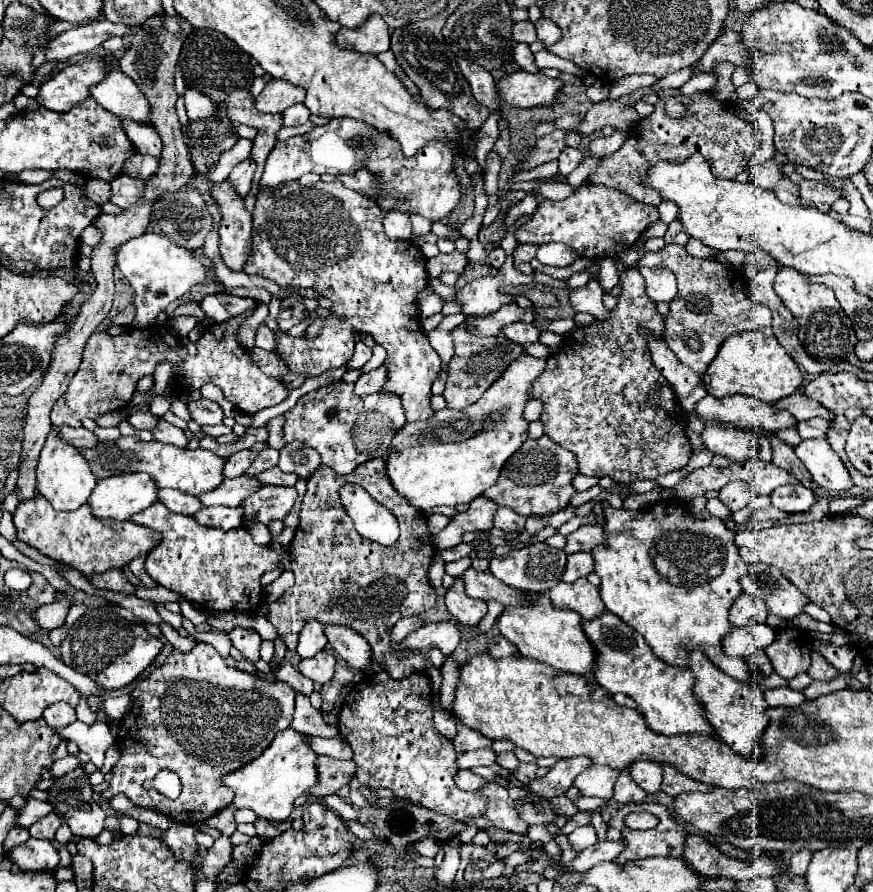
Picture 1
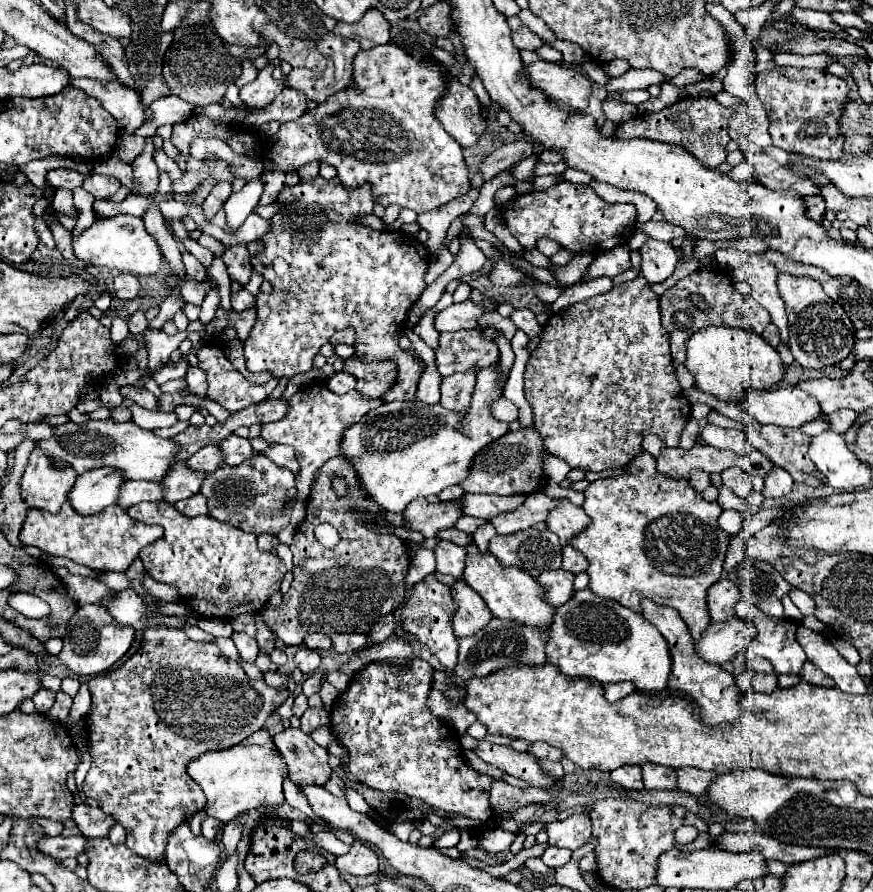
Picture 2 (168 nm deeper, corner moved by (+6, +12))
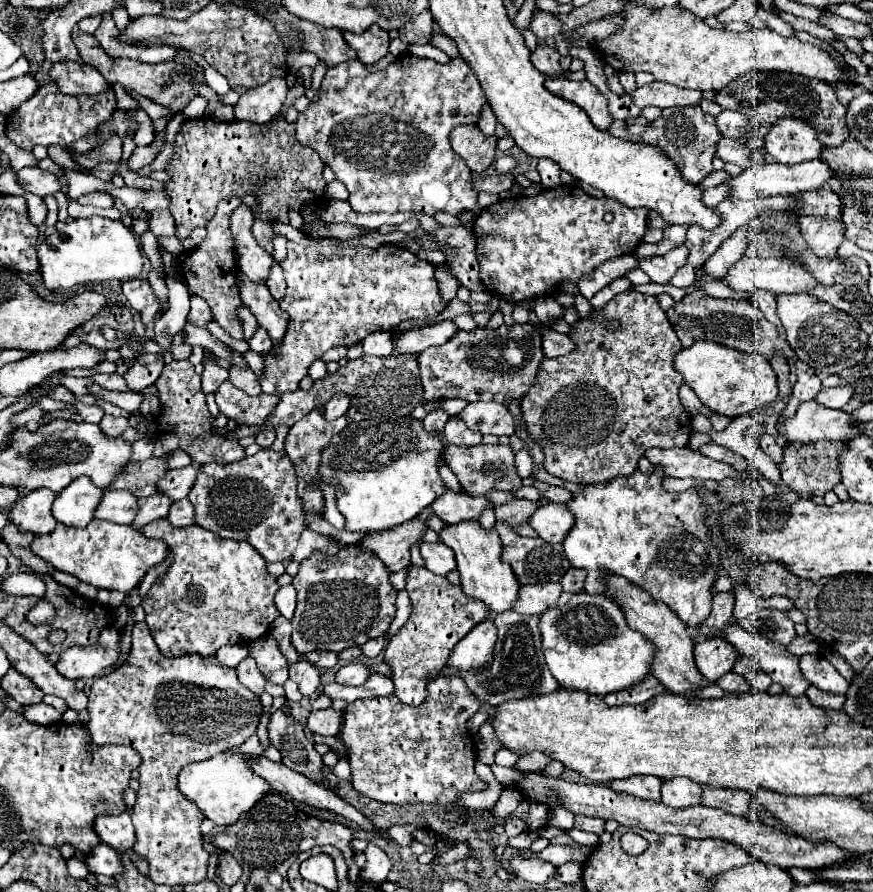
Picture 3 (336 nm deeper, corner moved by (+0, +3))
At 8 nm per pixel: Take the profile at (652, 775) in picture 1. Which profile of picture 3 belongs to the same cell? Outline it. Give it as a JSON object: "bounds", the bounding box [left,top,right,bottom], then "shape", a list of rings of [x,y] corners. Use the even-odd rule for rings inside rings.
{"bounds":[662,778,702,808],"shape":[[[686,778],[666,780],[662,784],[662,804],[670,808],[688,808],[702,802],[702,788]]]}

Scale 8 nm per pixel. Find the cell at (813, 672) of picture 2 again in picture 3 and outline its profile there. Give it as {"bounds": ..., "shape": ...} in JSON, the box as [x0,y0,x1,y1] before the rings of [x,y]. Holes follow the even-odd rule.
{"bounds":[806,686,844,710],"shape":[[[810,686],[806,696],[810,698],[810,702],[818,708],[826,708],[826,710],[842,710],[844,706],[844,696],[840,694],[830,694],[830,692],[822,692],[816,686]]]}

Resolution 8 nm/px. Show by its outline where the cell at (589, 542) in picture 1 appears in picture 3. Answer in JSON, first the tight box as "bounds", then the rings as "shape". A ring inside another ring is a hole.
{"bounds":[528,504,574,544],"shape":[[[542,504],[528,518],[528,524],[538,532],[538,536],[550,544],[562,542],[574,526],[574,514],[566,508],[566,504]]]}

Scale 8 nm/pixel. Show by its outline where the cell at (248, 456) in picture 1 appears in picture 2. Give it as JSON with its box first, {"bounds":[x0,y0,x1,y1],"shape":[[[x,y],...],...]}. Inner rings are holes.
{"bounds":[186,445,224,473],"shape":[[[206,445],[204,449],[194,453],[186,461],[186,465],[190,469],[198,469],[198,471],[204,471],[204,473],[214,473],[216,469],[220,469],[222,463],[224,463],[224,459],[220,457],[220,447],[218,445]]]}

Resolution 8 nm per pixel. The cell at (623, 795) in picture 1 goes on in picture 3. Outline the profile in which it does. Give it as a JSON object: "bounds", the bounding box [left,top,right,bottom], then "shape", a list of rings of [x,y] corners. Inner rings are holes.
{"bounds":[610,776,662,802],"shape":[[[635,776],[612,782],[610,788],[618,794],[630,794],[640,800],[650,800],[650,802],[660,802],[660,786],[662,780],[656,776]]]}

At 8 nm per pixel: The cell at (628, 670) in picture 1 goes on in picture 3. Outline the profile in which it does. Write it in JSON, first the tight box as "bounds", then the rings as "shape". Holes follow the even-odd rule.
{"bounds":[538,594,654,698],"shape":[[[574,594],[562,608],[542,612],[538,628],[546,664],[562,688],[584,690],[602,698],[608,692],[630,688],[650,674],[654,646],[640,632],[628,628],[618,604],[602,594]]]}

